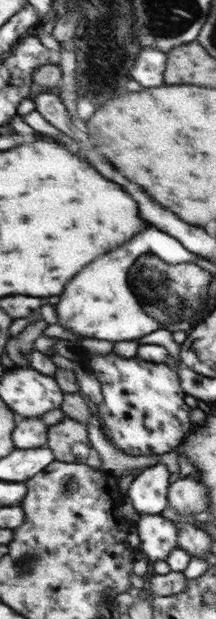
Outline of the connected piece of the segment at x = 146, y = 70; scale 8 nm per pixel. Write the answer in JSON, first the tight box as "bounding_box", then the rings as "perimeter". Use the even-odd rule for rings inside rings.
{"bounding_box":[131,47,168,87],"perimeter":[[[147,47],[141,51],[137,63],[131,69],[131,77],[137,79],[143,87],[161,87],[165,85],[165,70],[167,70],[168,53],[163,53],[155,47]]]}

